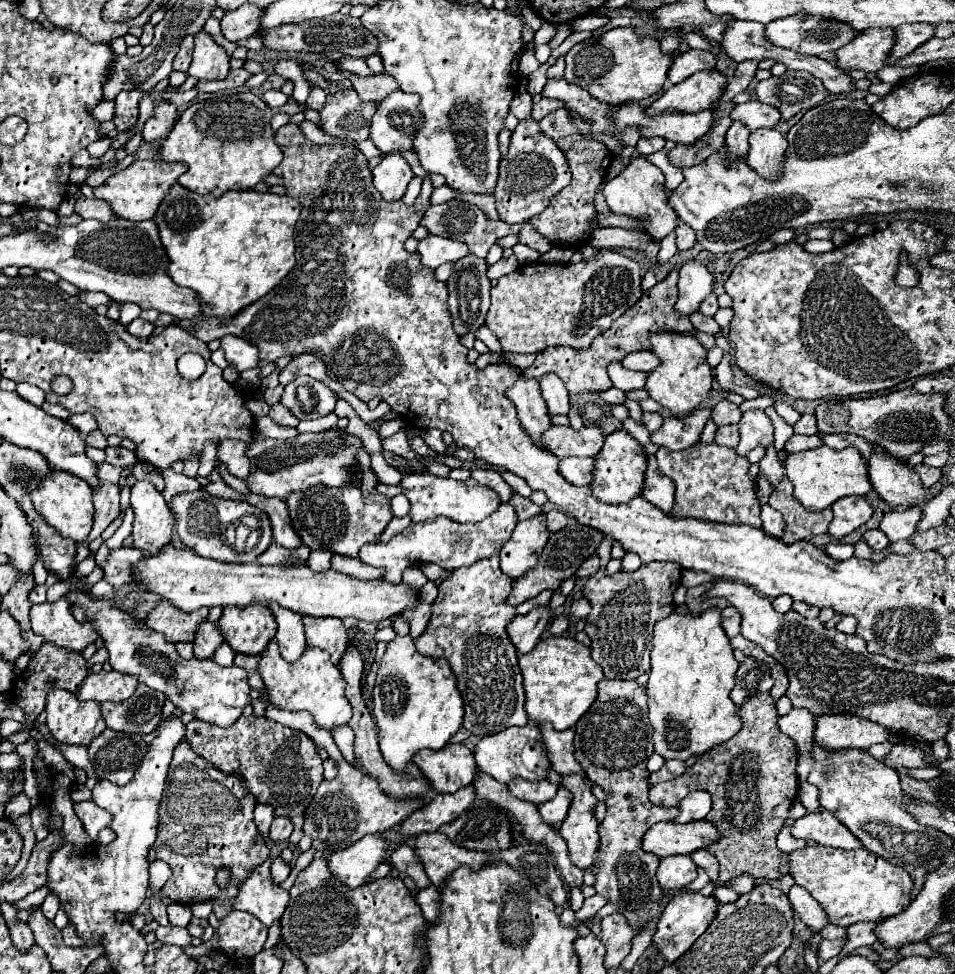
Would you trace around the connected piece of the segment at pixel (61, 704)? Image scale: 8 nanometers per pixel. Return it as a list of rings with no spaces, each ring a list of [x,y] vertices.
[[[52,690],[46,704],[46,724],[62,744],[90,744],[106,728],[100,702],[82,702],[68,690]]]

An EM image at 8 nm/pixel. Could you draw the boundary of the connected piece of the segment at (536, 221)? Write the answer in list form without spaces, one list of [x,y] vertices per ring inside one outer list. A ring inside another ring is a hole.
[[[560,108],[556,112],[544,116],[540,120],[540,128],[564,152],[564,156],[566,156],[566,160],[570,164],[570,170],[572,170],[572,182],[564,190],[560,190],[552,198],[548,208],[542,214],[534,216],[530,222],[554,246],[562,246],[562,244],[564,246],[570,246],[570,244],[582,246],[592,238],[594,230],[598,230],[594,226],[594,218],[596,218],[595,193],[598,184],[602,182],[602,178],[608,174],[608,168],[610,168],[610,164],[614,160],[614,154],[606,148],[606,144],[602,144],[602,142],[598,142],[594,138],[588,138],[588,136],[582,136],[574,128],[572,114],[566,108]]]

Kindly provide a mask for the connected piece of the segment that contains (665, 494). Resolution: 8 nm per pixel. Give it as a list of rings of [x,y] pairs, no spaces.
[[[650,454],[648,470],[646,470],[646,486],[644,486],[642,496],[668,514],[674,506],[674,492],[676,492],[676,484],[658,470],[656,458],[654,454]]]

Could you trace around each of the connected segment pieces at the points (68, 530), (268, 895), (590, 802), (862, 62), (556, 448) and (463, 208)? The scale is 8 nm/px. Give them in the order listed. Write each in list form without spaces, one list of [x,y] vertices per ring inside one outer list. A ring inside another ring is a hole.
[[[48,472],[38,484],[38,488],[32,492],[32,502],[34,508],[44,516],[44,520],[54,526],[60,536],[70,538],[74,542],[84,540],[92,528],[92,516],[94,516],[94,506],[92,506],[92,488],[90,484],[84,484],[78,476],[72,476],[70,472]]]
[[[272,858],[262,862],[260,868],[256,868],[250,878],[240,886],[240,892],[234,900],[236,910],[252,912],[266,926],[272,926],[280,920],[290,898],[288,890],[272,884],[272,880],[268,878],[271,864]]]
[[[562,776],[562,782],[564,788],[574,794],[574,800],[568,816],[564,818],[564,824],[560,826],[560,836],[568,844],[570,860],[584,870],[592,866],[600,848],[598,820],[594,816],[594,806],[598,804],[598,800],[584,784],[584,780],[580,780],[580,776]]]
[[[868,28],[856,36],[850,44],[836,50],[840,70],[860,68],[864,72],[878,72],[886,66],[886,60],[896,42],[894,28]]]
[[[586,424],[580,432],[572,426],[552,426],[548,430],[548,448],[554,456],[596,456],[604,444],[604,436],[596,424]]]
[[[450,200],[450,202],[446,202],[446,204],[428,208],[428,210],[424,212],[420,224],[426,226],[430,234],[444,236],[444,238],[454,238],[454,240],[460,240],[460,242],[468,242],[468,244],[470,244],[470,252],[476,254],[478,258],[486,258],[488,250],[492,248],[492,244],[494,244],[498,238],[510,234],[518,234],[518,232],[522,230],[522,224],[513,224],[511,226],[501,220],[490,222],[490,220],[486,220],[484,212],[482,212],[478,206],[468,204],[468,202],[462,202],[462,200]]]

